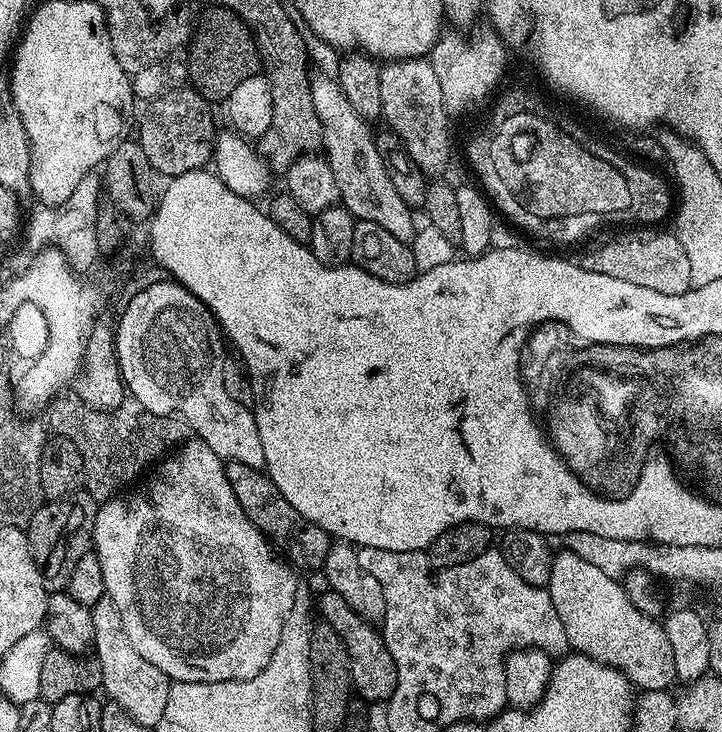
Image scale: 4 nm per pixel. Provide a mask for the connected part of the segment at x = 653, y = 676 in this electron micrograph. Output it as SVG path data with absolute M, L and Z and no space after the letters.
M560 550L553 555L547 589L554 602L554 610L558 610L558 618L562 618L569 649L594 658L600 664L617 668L637 689L663 692L673 687L671 684L676 680L678 669L674 662L672 640L666 638L664 625L657 617L642 614L642 610L626 598L626 590L620 580L610 578L610 574L602 574L602 570L596 569L591 562L578 558L578 554Z

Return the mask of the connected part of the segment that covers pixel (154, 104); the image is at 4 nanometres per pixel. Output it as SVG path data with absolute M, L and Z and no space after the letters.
M185 86L171 89L147 101L145 108L148 109L138 116L138 139L142 150L146 150L146 158L153 173L160 175L161 172L164 178L181 176L187 172L201 171L213 159L213 143L218 128L212 125L212 112L208 109L211 108L209 101L205 100L195 88Z

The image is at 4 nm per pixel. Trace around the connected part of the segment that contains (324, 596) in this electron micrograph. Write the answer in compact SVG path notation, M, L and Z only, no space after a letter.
M324 590L321 594L318 616L323 623L334 626L334 630L346 646L355 695L368 700L367 702L387 702L394 694L396 667L394 658L390 658L390 650L386 646L381 629L375 623L362 619L354 610L350 610L346 598L331 590Z

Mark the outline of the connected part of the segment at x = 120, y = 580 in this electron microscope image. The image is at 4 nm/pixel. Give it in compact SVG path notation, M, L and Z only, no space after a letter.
M189 438L155 465L154 471L147 477L148 485L141 492L129 491L127 494L117 495L111 500L103 501L96 510L92 548L98 562L102 562L104 591L112 599L114 606L118 606L118 614L122 614L122 626L126 630L126 638L130 638L134 650L138 650L138 654L142 654L142 658L146 658L150 666L158 666L158 670L162 670L162 674L166 674L169 681L178 684L254 678L254 674L261 672L270 662L274 654L274 646L278 646L278 638L282 638L282 626L286 622L286 614L290 614L290 606L294 606L294 602L298 599L295 576L297 573L277 555L268 537L256 529L254 522L250 522L238 498L234 498L234 490L230 490L224 465L225 461L221 460L218 454L214 454L214 450L206 446L206 442L202 442L199 438Z

